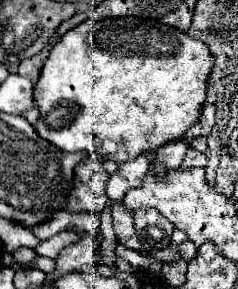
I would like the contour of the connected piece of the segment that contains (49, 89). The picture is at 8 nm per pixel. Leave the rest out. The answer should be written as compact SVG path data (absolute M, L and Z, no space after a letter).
M120 17L120 19L88 19L84 23L80 23L78 27L70 29L68 33L64 33L60 37L60 41L52 47L42 73L40 73L40 81L34 85L34 97L36 97L36 105L40 109L40 123L36 123L36 131L42 139L50 141L52 145L56 145L62 151L88 151L96 157L112 157L116 163L126 163L132 161L134 157L142 155L142 153L150 153L170 141L176 141L178 137L182 137L182 133L186 133L190 127L194 127L200 121L200 113L202 113L202 105L206 103L206 87L208 87L208 77L212 73L214 67L214 55L210 53L210 49L190 37L184 31L178 31L174 27L162 25L162 23L136 23L136 19L130 17Z

